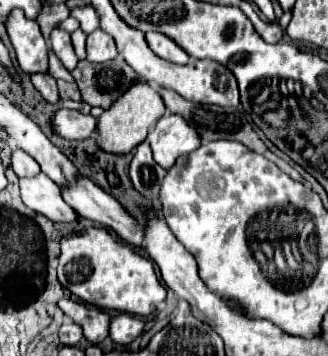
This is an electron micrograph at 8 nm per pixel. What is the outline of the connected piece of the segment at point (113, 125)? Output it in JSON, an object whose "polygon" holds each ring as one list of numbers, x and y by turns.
{"polygon":[[136,79,132,83,132,89,128,87,128,91,118,97,110,109,106,109,100,119,98,119,98,145,100,149,108,151,108,153,130,153,136,145,140,145,150,127,164,115,166,107,164,101,160,97,160,93,156,89,152,89,150,83,146,83,144,79]]}

